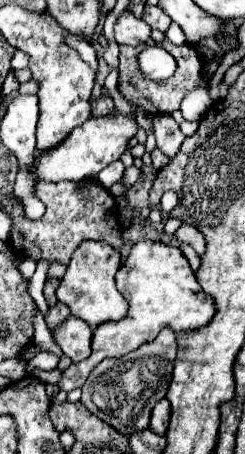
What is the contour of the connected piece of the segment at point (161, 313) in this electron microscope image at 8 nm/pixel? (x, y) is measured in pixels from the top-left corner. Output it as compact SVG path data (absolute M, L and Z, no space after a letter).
M145 241L133 245L129 257L119 269L119 293L125 295L129 303L129 311L121 321L107 321L93 331L91 355L85 361L73 363L69 369L63 371L61 389L71 391L83 387L85 379L93 371L93 367L105 357L123 357L129 351L135 351L143 343L151 343L163 327L171 327L175 333L197 329L209 323L213 317L213 301L203 293L197 283L193 269L185 255L171 245L159 241Z

